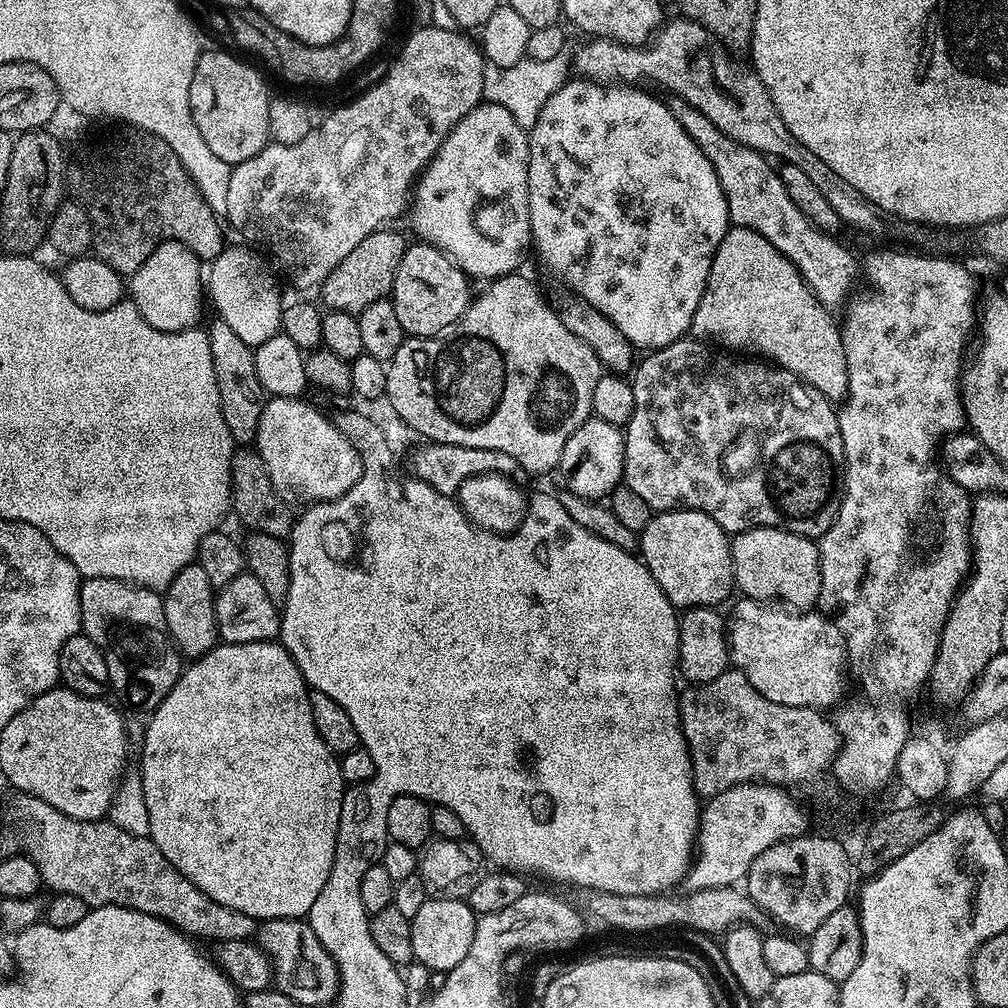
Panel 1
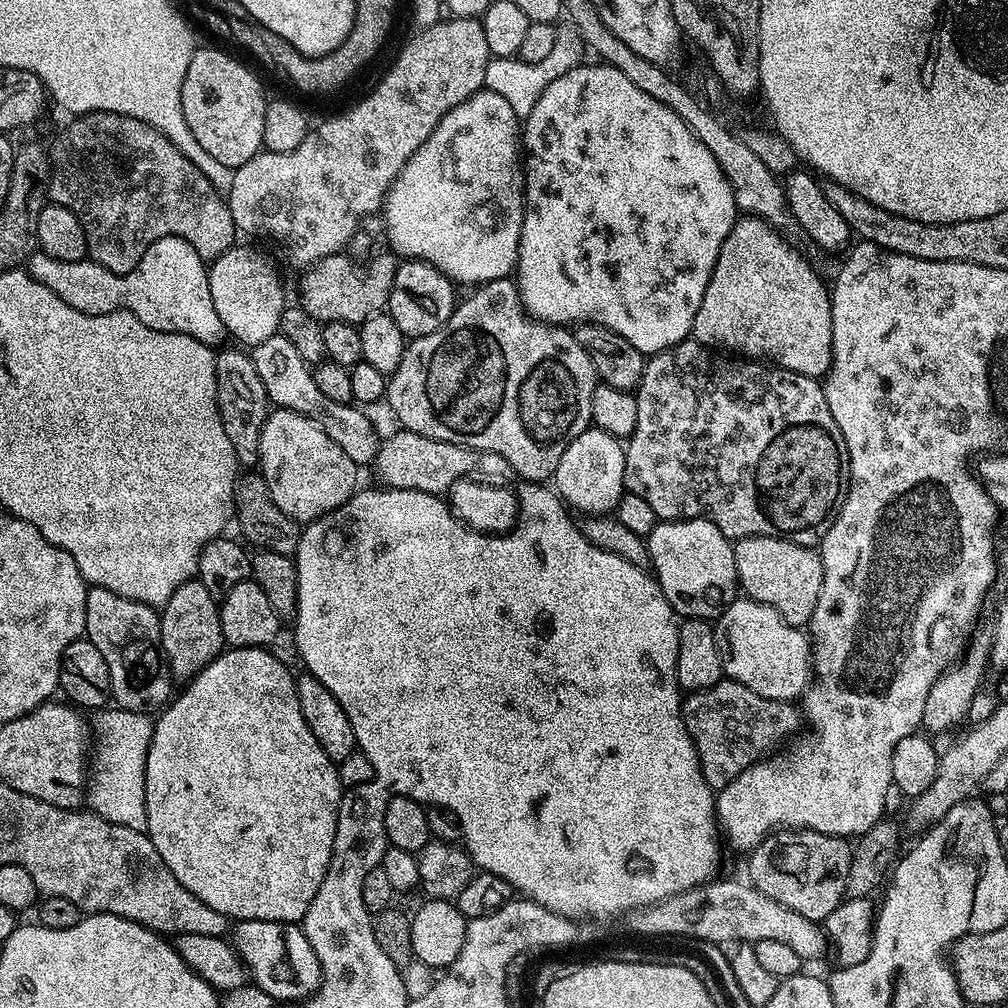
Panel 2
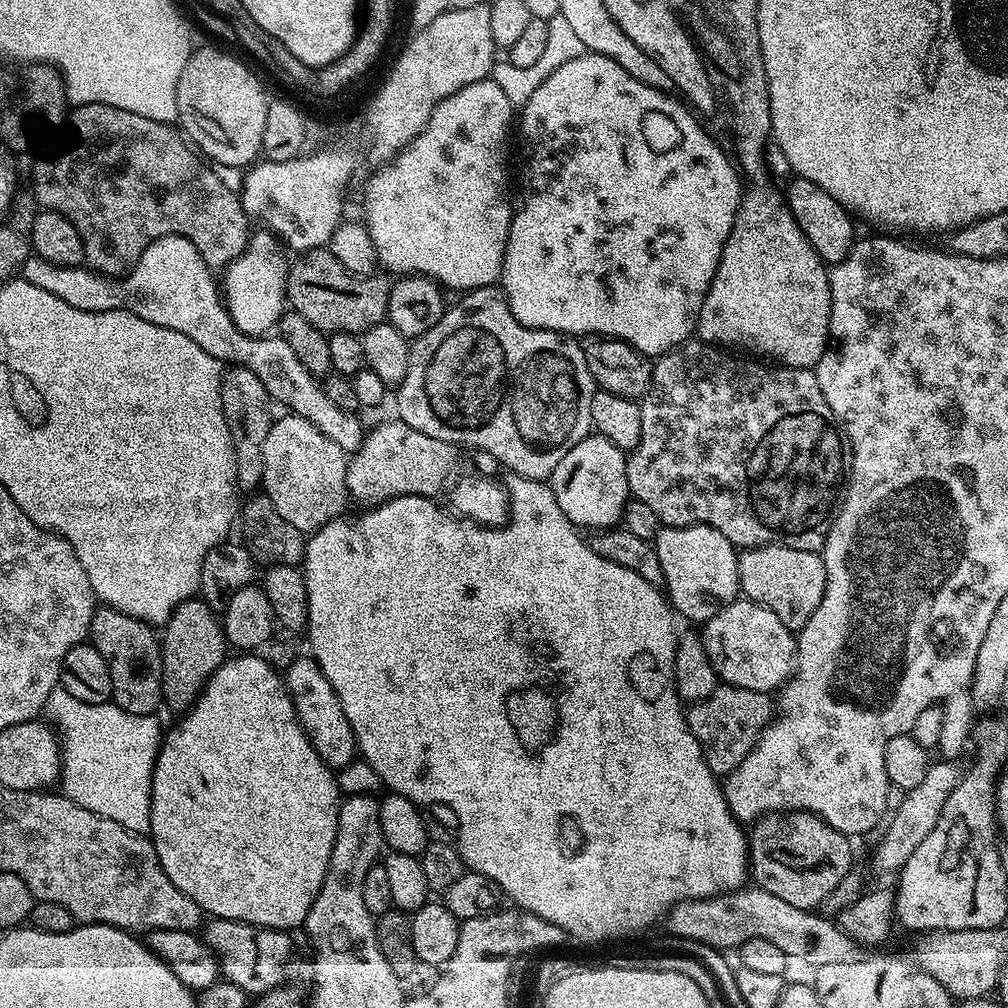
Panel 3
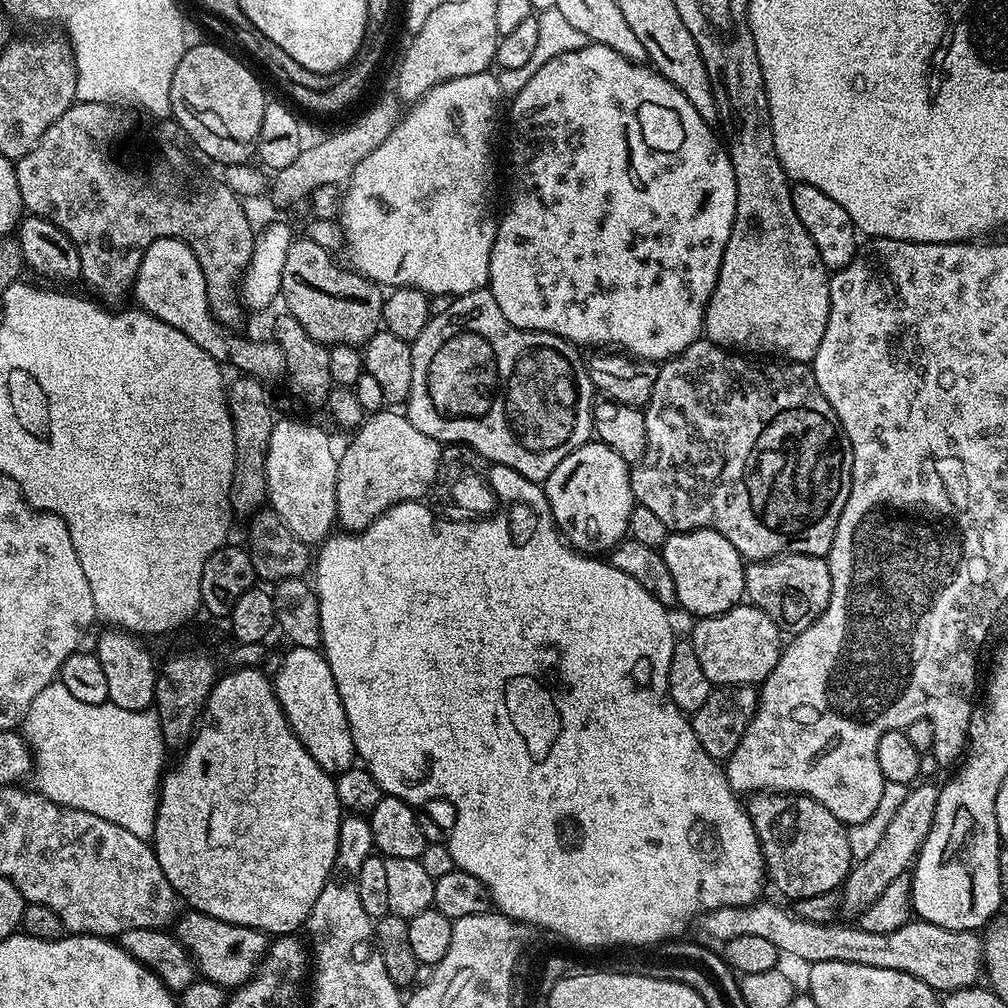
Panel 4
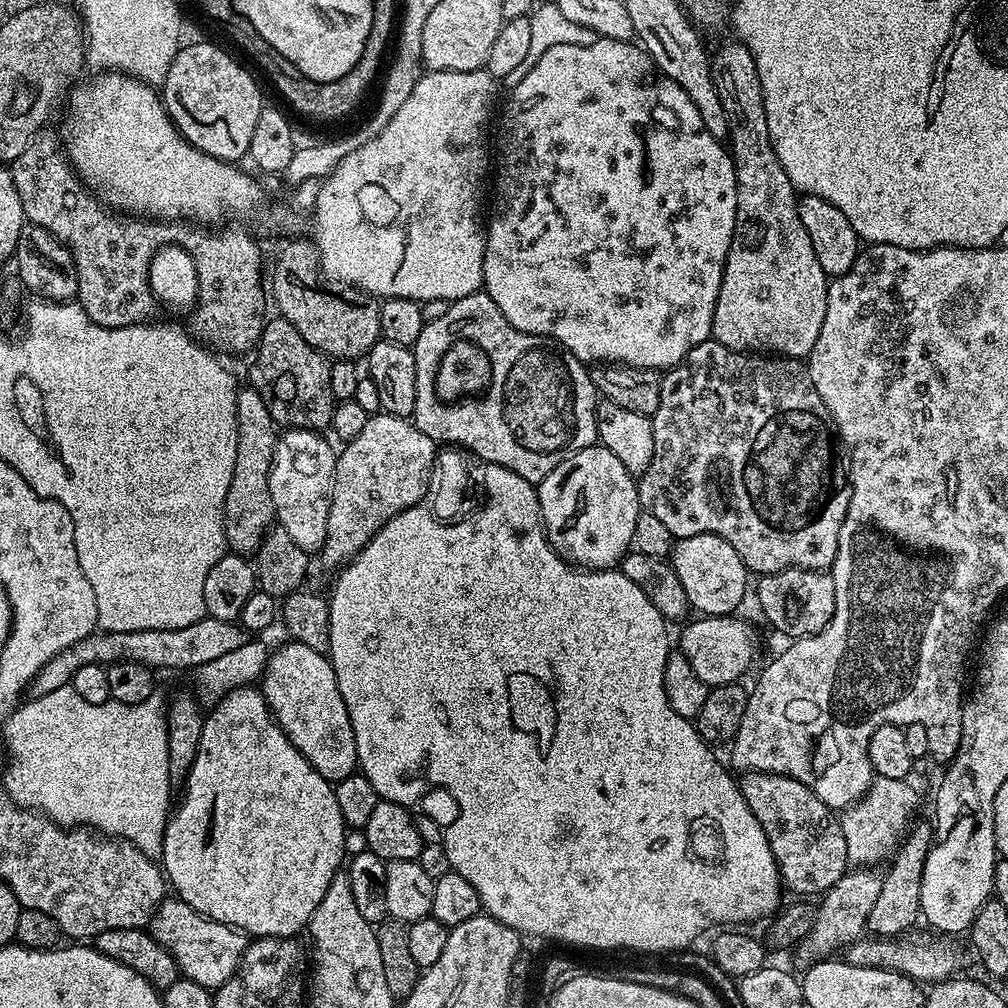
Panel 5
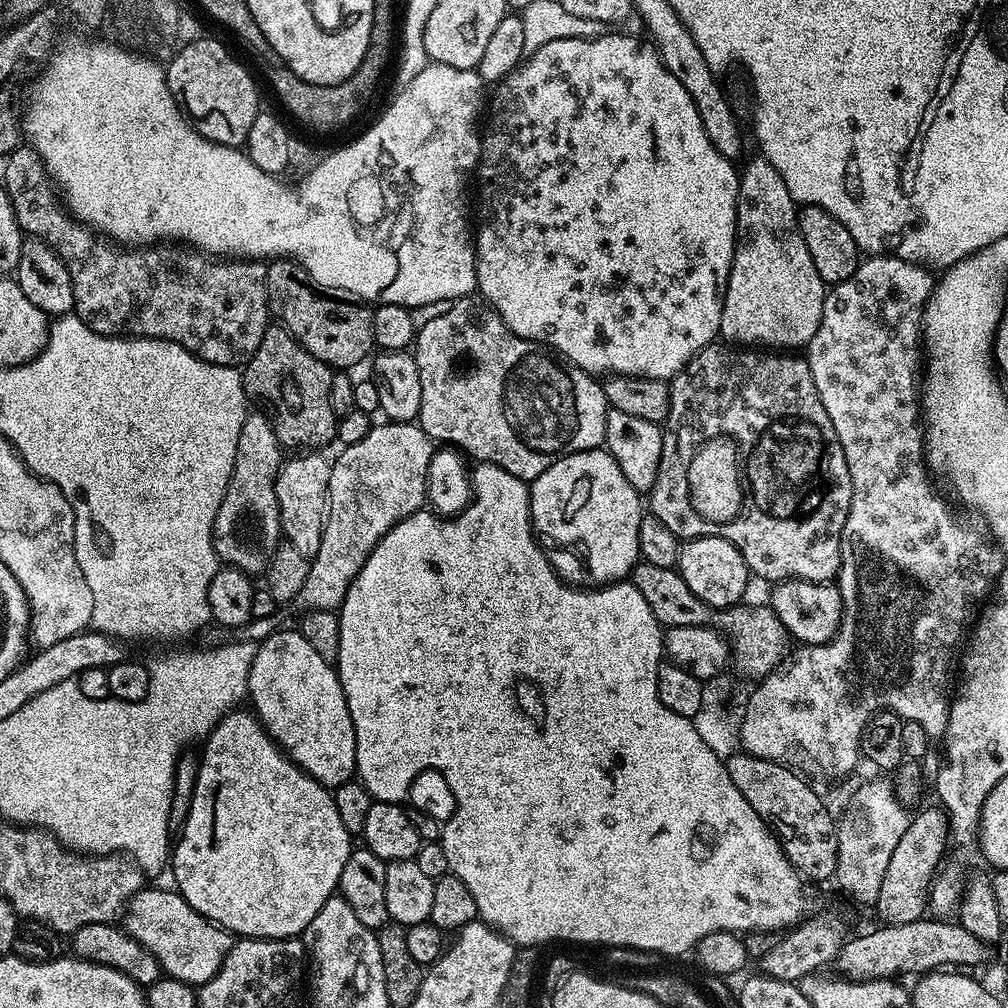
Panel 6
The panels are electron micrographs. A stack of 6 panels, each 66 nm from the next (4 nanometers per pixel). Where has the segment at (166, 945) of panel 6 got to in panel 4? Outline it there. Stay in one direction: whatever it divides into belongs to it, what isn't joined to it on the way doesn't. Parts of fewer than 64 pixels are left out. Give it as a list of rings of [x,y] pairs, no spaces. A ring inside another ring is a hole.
[[[195,910],[185,911],[175,921],[174,935],[191,954],[197,973],[205,980],[222,985],[226,990],[235,990],[252,979],[270,943],[265,933],[254,928],[222,922]]]

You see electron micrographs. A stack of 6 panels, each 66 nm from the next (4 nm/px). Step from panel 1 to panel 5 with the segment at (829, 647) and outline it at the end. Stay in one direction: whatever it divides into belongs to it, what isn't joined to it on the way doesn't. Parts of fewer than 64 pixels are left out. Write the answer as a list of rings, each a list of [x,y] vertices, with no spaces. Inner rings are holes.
[[[733,614],[692,618],[696,620],[689,619],[680,632],[678,651],[686,654],[690,666],[694,666],[694,674],[698,674],[698,678],[702,678],[702,682],[709,689],[737,683],[741,679],[740,675],[751,666],[752,659],[756,656],[756,636],[752,633],[751,626],[738,617],[739,615]]]

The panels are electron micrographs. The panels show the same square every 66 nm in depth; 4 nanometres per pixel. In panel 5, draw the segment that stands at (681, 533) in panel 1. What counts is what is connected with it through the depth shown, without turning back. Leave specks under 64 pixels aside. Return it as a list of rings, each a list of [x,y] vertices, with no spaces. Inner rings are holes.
[[[707,532],[677,539],[672,546],[670,563],[674,574],[678,574],[678,582],[682,582],[689,609],[700,616],[731,616],[743,602],[744,595],[747,592],[749,595],[750,573],[734,546],[720,536]]]

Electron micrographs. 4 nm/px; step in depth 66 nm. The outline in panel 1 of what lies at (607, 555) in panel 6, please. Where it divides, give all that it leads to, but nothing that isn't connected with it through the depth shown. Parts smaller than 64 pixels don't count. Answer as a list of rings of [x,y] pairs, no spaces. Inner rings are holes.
[[[595,418],[585,420],[578,430],[574,430],[574,434],[570,434],[570,438],[566,438],[558,472],[568,479],[567,491],[587,500],[599,501],[607,497],[624,479],[623,431],[610,422]]]

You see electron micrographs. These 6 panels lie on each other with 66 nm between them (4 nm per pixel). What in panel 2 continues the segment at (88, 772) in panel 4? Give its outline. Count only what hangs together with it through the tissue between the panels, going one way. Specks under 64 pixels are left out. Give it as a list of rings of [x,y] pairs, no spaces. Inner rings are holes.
[[[119,706],[109,707],[97,716],[100,717],[96,724],[94,720],[94,755],[90,760],[90,779],[86,784],[87,803],[91,811],[106,822],[147,832],[144,779],[146,754],[152,741],[153,717],[143,712],[128,712]]]

